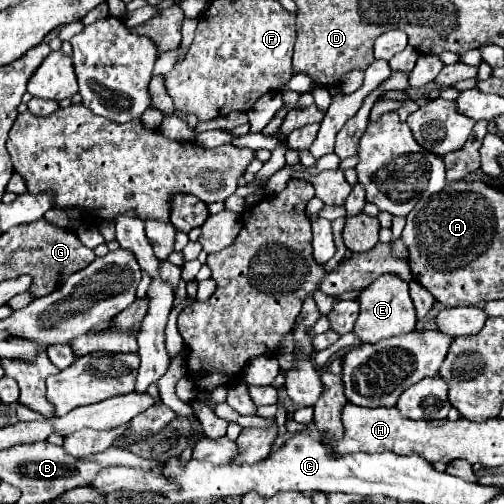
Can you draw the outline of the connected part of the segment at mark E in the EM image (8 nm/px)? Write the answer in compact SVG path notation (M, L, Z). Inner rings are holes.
M393 275L379 277L377 281L373 281L373 285L369 285L369 289L365 289L359 295L357 301L361 305L361 311L359 311L359 317L355 321L353 333L363 343L377 343L377 341L381 341L385 337L405 335L405 333L415 329L415 321L417 319L415 319L413 301L409 297L409 287L399 277L393 277Z

